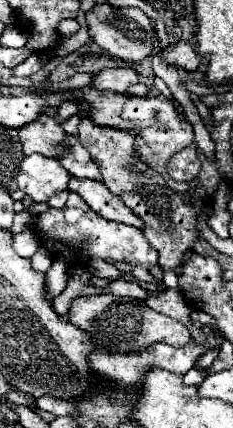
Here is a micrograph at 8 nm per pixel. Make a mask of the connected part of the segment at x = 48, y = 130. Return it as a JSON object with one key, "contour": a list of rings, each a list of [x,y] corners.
{"contour":[[[40,114],[32,124],[18,130],[24,154],[42,154],[50,158],[62,158],[68,154],[66,132],[50,116]]]}

